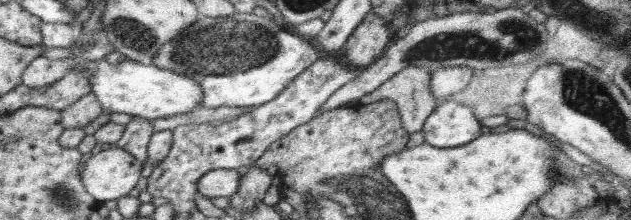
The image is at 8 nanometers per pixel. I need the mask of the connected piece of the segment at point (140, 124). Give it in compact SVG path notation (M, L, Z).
M135 117L125 126L125 132L117 141L118 148L132 154L140 163L150 163L147 154L149 141L156 129L146 119Z

